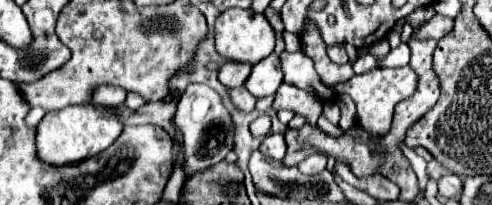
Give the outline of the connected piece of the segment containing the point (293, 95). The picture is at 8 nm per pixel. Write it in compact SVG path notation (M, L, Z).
M284 82L276 91L272 109L274 111L290 109L298 115L304 115L306 123L310 125L316 125L318 117L322 115L322 103L316 103L316 97L310 97L310 93L302 93L302 89L294 89L294 86Z

